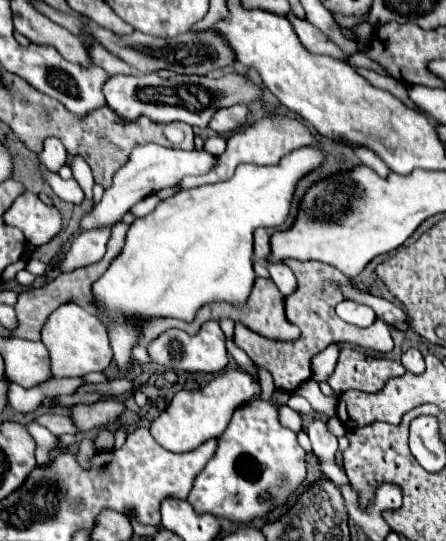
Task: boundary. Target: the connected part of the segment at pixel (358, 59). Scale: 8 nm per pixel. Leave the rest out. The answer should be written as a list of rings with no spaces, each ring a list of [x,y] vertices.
[[[356,52],[348,57],[348,65],[350,65],[351,67],[356,67],[356,69],[367,68],[384,76],[388,76],[388,73],[386,73],[386,71],[384,71],[384,69],[382,69],[380,65],[374,63],[374,61],[360,52]]]

